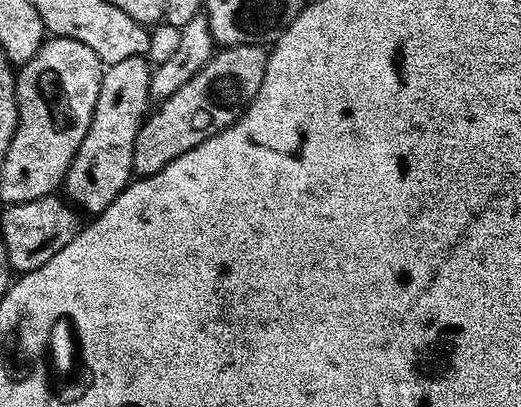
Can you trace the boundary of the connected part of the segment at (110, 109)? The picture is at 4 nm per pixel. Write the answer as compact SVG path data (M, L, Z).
M145 57L120 60L120 64L105 67L100 80L100 96L96 100L96 112L92 116L92 124L88 128L88 136L80 140L80 148L76 148L76 156L66 173L64 194L79 211L87 210L90 216L97 216L108 209L121 196L123 190L130 185L134 174L132 152L136 148L136 136L147 117L150 101L151 63Z

